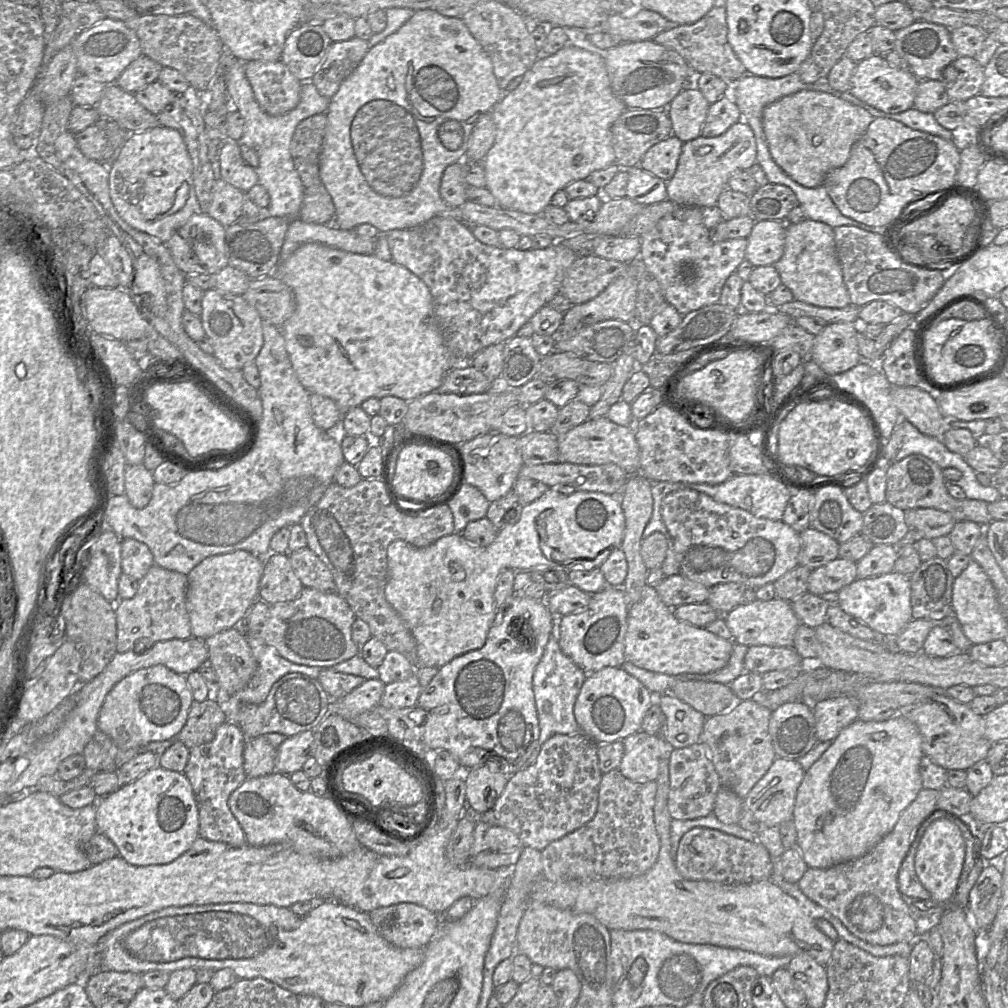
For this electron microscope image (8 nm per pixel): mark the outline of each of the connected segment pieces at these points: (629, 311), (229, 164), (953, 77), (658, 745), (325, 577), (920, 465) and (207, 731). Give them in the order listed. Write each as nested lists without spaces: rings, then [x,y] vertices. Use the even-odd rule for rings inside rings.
[[[621,276],[612,281],[599,295],[582,304],[572,305],[557,329],[554,343],[572,336],[586,325],[617,319],[633,323],[637,297],[637,281]]]
[[[226,140],[219,149],[219,177],[246,193],[258,183],[256,169],[242,158],[240,145],[236,141]]]
[[[958,57],[950,63],[941,75],[949,100],[964,103],[979,95],[984,82],[984,68],[974,57]]]
[[[638,731],[623,740],[624,753],[618,770],[631,781],[655,781],[664,757],[664,739]]]
[[[308,547],[287,552],[292,568],[304,587],[325,593],[337,592],[337,586],[328,567]]]
[[[910,454],[899,461],[886,465],[886,501],[904,511],[915,508],[935,508],[950,513],[956,521],[973,521],[983,526],[993,520],[986,501],[977,499],[956,499],[947,490],[943,469],[922,454]]]
[[[213,695],[202,702],[193,701],[187,721],[176,740],[189,749],[208,743],[214,738],[218,727],[225,721],[226,717]]]

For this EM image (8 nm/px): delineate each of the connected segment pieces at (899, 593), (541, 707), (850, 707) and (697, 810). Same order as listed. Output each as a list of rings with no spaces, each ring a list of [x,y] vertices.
[[[892,571],[876,577],[856,579],[838,591],[836,604],[870,627],[878,636],[897,636],[912,620],[910,576]]]
[[[557,634],[549,639],[533,675],[533,693],[539,722],[539,738],[525,767],[534,764],[544,742],[554,734],[572,735],[580,731],[574,715],[574,704],[587,673],[575,664],[560,648]]]
[[[851,695],[830,697],[811,704],[818,742],[833,741],[858,718],[860,703]]]
[[[698,742],[688,747],[673,749],[668,770],[668,810],[672,819],[697,819],[713,813],[714,802],[721,783],[704,744]]]

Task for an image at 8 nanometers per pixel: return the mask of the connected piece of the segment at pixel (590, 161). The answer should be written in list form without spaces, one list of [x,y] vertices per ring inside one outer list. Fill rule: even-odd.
[[[567,45],[553,55],[540,55],[523,75],[520,85],[510,93],[503,90],[503,98],[490,111],[496,126],[496,138],[481,162],[485,188],[494,196],[498,207],[541,215],[558,190],[615,163],[612,127],[626,109],[612,91],[601,54]]]

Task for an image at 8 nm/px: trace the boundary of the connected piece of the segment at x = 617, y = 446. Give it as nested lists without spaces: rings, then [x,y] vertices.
[[[607,417],[587,419],[564,434],[557,435],[558,462],[581,465],[613,463],[625,472],[634,475],[640,472],[640,449],[633,426],[621,426]]]

